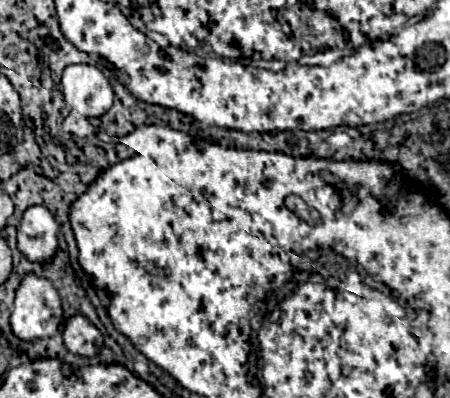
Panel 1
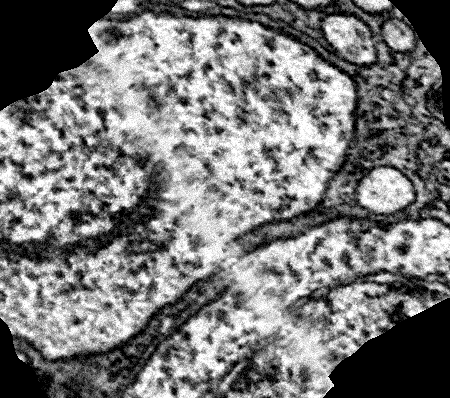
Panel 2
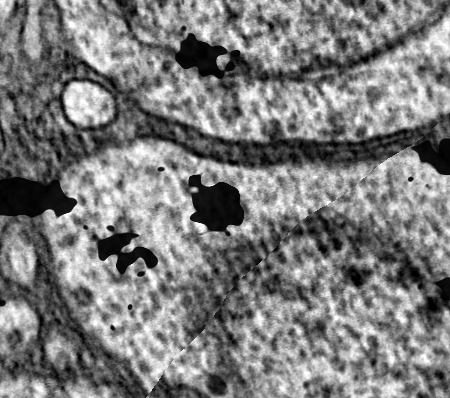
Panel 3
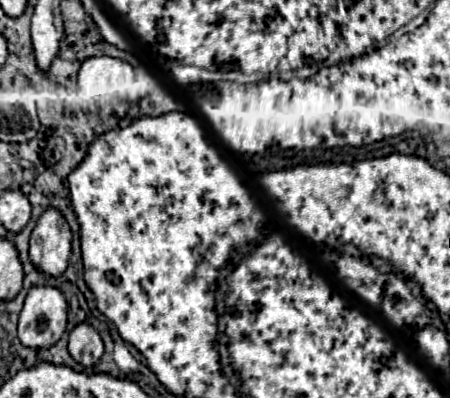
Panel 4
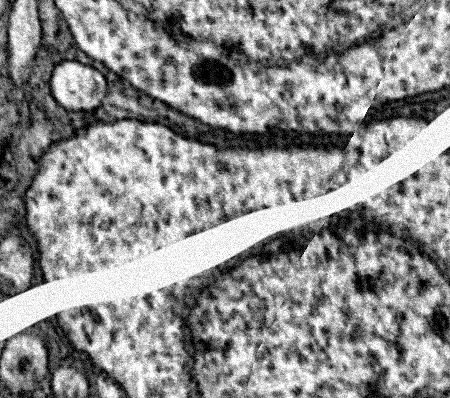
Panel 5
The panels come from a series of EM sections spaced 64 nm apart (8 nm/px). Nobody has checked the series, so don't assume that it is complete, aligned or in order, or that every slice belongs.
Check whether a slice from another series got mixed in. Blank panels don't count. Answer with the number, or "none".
none

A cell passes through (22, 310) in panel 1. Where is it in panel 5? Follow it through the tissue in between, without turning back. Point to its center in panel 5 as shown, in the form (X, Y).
(25, 366)

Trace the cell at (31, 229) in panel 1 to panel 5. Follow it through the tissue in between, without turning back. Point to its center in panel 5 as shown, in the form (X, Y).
(13, 265)

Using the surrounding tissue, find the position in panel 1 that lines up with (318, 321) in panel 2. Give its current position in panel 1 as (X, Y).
(218, 30)

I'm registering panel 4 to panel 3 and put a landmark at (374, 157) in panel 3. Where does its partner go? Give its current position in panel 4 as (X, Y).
(379, 159)

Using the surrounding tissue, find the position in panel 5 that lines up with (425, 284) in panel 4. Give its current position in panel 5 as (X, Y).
(446, 268)

